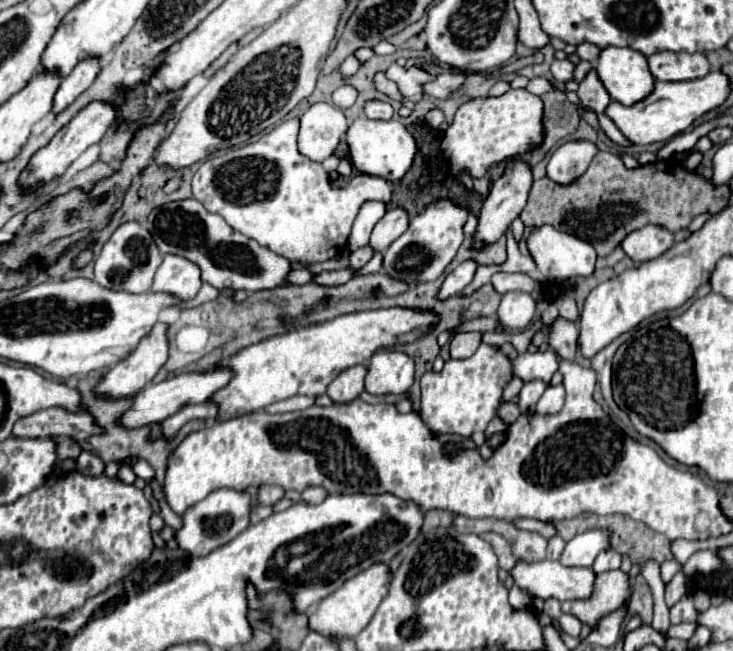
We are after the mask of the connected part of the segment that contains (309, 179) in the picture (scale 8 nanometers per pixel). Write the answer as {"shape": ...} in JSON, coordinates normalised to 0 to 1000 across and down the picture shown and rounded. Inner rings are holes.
{"shape":[[[405,181],[389,184],[386,190],[356,209],[351,218],[329,227],[315,227],[304,240],[277,249],[263,270],[263,301],[285,326],[302,329],[315,350],[351,369],[356,378],[372,384],[375,390],[411,406],[441,402],[452,399],[471,381],[471,369],[476,366],[490,320],[503,307],[531,310],[533,289],[528,276],[503,267],[487,267],[471,289],[454,289],[446,276],[446,264],[441,261],[441,255],[408,237],[405,200],[408,200]]]}

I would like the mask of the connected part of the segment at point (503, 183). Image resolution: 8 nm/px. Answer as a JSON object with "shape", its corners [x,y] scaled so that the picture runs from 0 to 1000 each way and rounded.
{"shape":[[[694,246],[686,270],[681,276],[675,276],[667,301],[659,310],[659,323],[653,329],[653,347],[651,347],[651,356],[648,356],[648,369],[651,369],[653,381],[656,381],[656,375],[670,375],[673,369],[681,369],[689,359],[689,353],[697,347],[697,341],[716,320],[724,286],[727,286],[724,255],[716,246]]]}

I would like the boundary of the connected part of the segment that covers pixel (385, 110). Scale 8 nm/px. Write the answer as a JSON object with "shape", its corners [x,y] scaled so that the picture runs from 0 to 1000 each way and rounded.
{"shape":[[[501,157],[498,160],[498,178],[506,184],[533,184],[536,166],[528,157]]]}

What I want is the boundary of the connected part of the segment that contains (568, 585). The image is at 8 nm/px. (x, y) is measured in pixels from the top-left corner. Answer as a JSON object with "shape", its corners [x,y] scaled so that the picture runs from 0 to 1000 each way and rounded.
{"shape":[[[738,860],[738,863],[708,863],[700,876],[697,885],[703,888],[703,897],[719,906],[730,919],[760,919],[760,922],[801,922],[809,912],[809,897],[812,897],[812,879],[806,873],[774,873],[760,860]]]}

